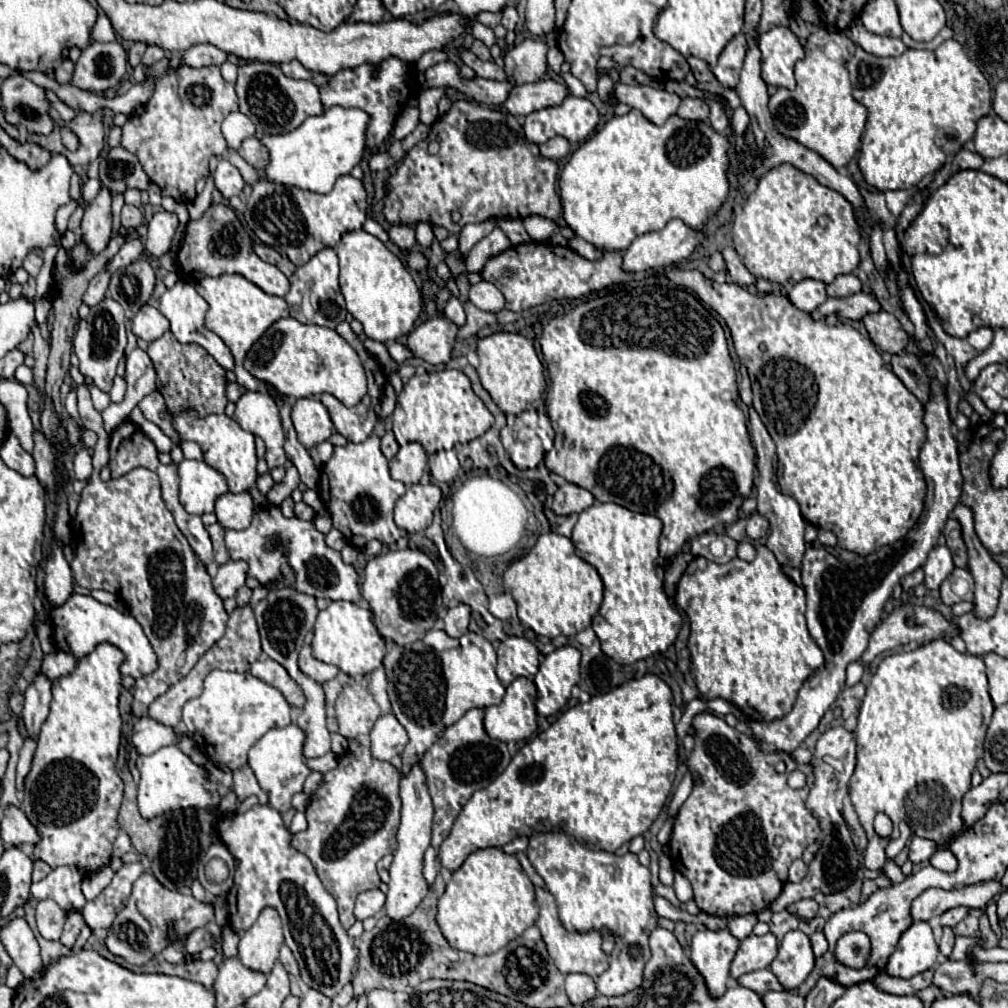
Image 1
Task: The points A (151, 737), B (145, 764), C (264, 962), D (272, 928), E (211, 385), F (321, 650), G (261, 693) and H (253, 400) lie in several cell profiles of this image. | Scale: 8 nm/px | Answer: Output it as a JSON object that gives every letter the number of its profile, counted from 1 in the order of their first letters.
{"A":1,"B":2,"C":3,"D":3,"E":4,"F":5,"G":6,"H":7}

